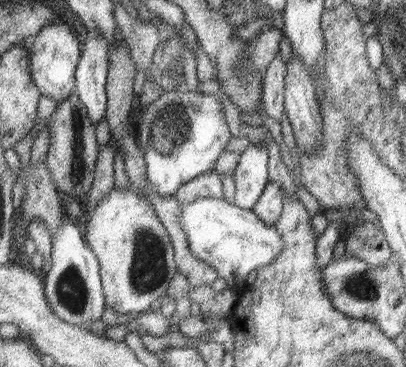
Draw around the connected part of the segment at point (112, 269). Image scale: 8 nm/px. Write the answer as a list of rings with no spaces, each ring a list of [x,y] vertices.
[[[113,188],[101,198],[101,201],[96,203],[90,213],[90,218],[82,222],[82,226],[85,230],[86,242],[90,244],[91,249],[100,259],[106,305],[116,311],[121,320],[124,320],[127,314],[149,311],[150,305],[158,297],[166,295],[169,283],[178,271],[174,243],[170,232],[156,214],[155,208],[142,194],[132,188]]]

